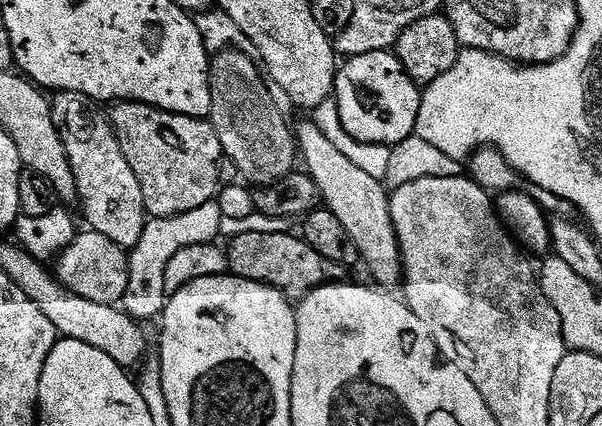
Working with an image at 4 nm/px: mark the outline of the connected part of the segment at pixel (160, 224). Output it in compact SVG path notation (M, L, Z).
M216 201L207 205L199 205L199 209L191 209L187 213L179 213L162 219L150 218L143 229L143 237L139 237L139 245L128 252L129 280L127 293L121 298L120 306L133 319L160 320L165 312L167 292L167 265L171 265L171 257L179 253L179 249L187 249L191 245L213 243L220 236L221 210Z

